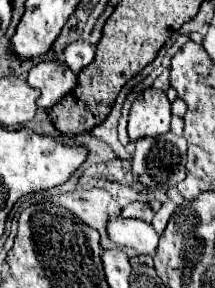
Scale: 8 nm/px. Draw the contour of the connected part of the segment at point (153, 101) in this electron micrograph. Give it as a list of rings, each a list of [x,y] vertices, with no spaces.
[[[158,89],[142,91],[130,107],[130,119],[128,119],[130,141],[168,133],[170,119],[172,113],[170,113],[170,101],[166,99],[166,93]]]

